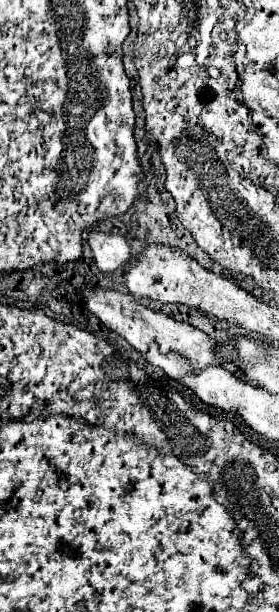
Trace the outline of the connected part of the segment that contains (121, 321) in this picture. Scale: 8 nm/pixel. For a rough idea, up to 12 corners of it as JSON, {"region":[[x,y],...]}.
{"region":[[115,290],[83,292],[87,308],[133,348],[221,366],[217,342]]}

